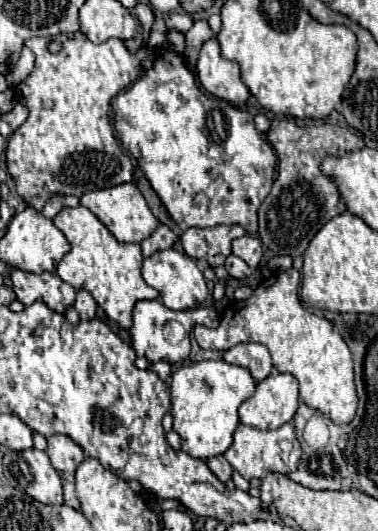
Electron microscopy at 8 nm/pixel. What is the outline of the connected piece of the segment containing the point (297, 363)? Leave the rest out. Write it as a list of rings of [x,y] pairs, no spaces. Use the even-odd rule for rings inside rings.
[[[289,269],[285,273],[279,273],[275,277],[265,279],[247,301],[235,301],[229,309],[225,309],[221,323],[217,329],[207,329],[203,325],[195,325],[195,339],[203,349],[221,349],[227,351],[237,343],[243,341],[257,341],[269,347],[271,357],[273,357],[273,365],[279,373],[291,373],[297,381],[299,381],[299,389],[301,389],[301,397],[303,401],[321,411],[323,415],[327,415],[331,421],[335,423],[349,423],[355,417],[357,411],[357,393],[354,383],[353,359],[351,359],[351,351],[345,345],[343,337],[339,335],[339,331],[325,319],[314,313],[309,313],[299,299],[299,285],[301,285],[301,277],[297,269]]]

